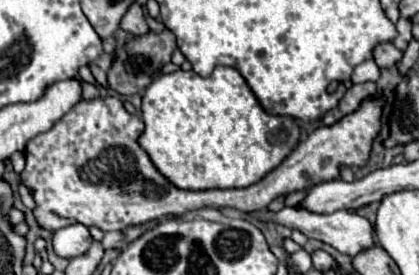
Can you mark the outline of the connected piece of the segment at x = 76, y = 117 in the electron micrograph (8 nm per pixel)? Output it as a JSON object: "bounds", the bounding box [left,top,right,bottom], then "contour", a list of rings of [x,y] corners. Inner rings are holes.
{"bounds":[20,96,384,232],"contour":[[[98,96],[94,100],[80,100],[48,132],[28,140],[24,148],[26,166],[20,180],[32,192],[36,204],[32,214],[38,226],[50,232],[76,222],[88,228],[98,226],[102,232],[122,230],[198,208],[236,208],[250,212],[250,208],[266,208],[280,194],[320,184],[320,180],[338,178],[338,166],[342,164],[366,164],[372,140],[380,132],[382,104],[384,98],[364,100],[354,114],[344,116],[334,126],[316,128],[278,168],[252,186],[240,190],[188,192],[170,184],[140,148],[136,138],[144,130],[142,120],[128,114],[118,98]]]}

